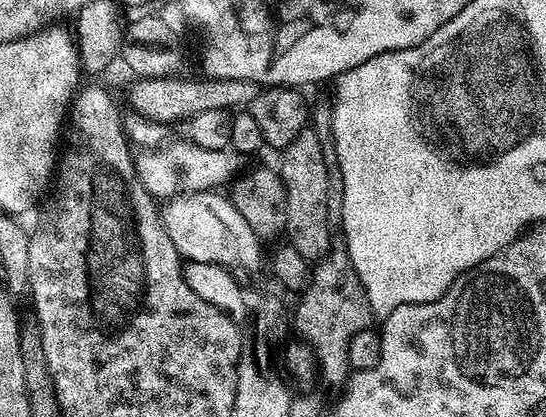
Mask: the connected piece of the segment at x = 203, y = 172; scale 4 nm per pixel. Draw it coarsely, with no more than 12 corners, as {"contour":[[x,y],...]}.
{"contour":[[168,142],[134,158],[156,200],[219,191],[241,155]]}

